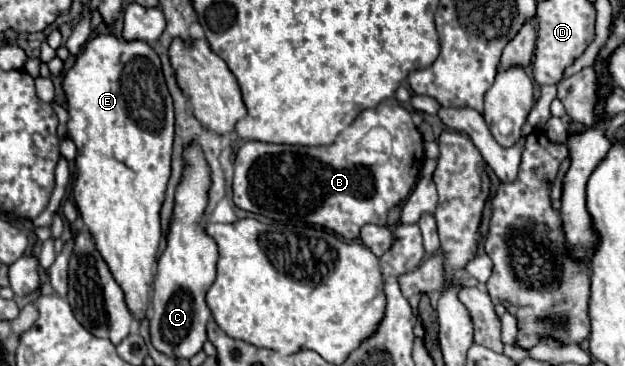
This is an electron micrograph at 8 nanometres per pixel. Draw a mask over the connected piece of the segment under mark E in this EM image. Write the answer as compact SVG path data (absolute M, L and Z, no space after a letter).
M97 34L83 46L75 64L63 74L61 88L65 92L69 112L67 130L77 146L77 178L73 188L75 204L113 278L123 288L127 308L137 318L143 318L149 308L149 288L161 242L159 210L171 176L175 130L173 100L165 86L161 60L145 40L127 42L119 40L115 34Z

